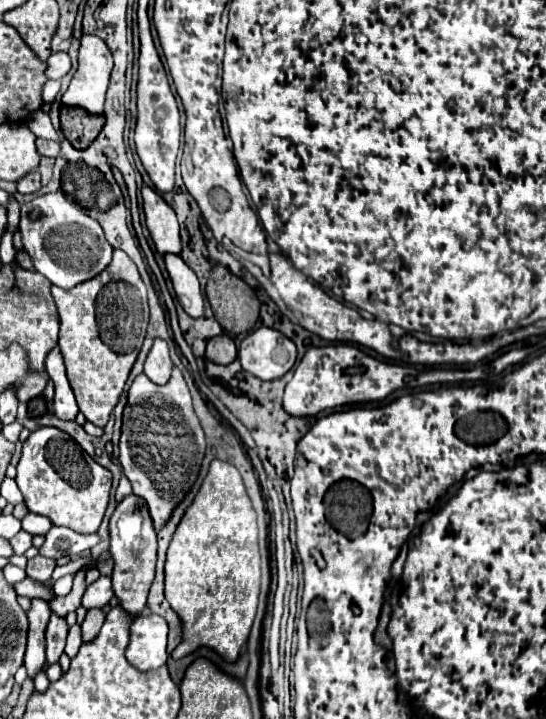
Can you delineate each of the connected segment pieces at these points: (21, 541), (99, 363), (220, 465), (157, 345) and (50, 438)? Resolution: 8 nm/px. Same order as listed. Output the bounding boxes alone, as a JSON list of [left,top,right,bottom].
[[11,531,33,555],[51,249,149,427],[165,461,259,663],[145,339,173,385],[15,427,111,533]]

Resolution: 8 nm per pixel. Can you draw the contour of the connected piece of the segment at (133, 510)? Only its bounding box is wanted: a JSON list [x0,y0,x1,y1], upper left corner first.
[109,495,157,615]

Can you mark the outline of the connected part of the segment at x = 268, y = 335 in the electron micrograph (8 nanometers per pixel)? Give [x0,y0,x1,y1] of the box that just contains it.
[239,327,295,381]

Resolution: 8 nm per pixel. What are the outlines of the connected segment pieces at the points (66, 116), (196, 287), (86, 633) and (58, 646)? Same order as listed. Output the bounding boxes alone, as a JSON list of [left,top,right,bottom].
[[61,107,105,149],[165,255,205,319],[81,609,105,643],[47,615,69,663]]

